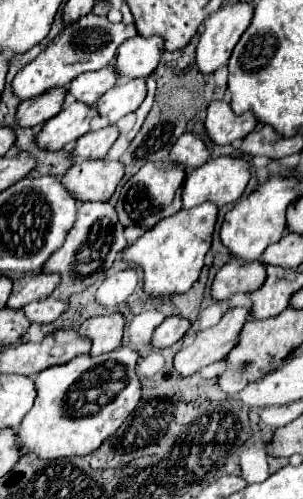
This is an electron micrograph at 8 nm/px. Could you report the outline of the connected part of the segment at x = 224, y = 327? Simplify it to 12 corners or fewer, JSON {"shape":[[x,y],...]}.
{"shape":[[249,308],[229,310],[177,352],[179,376],[223,360],[237,344]]}

